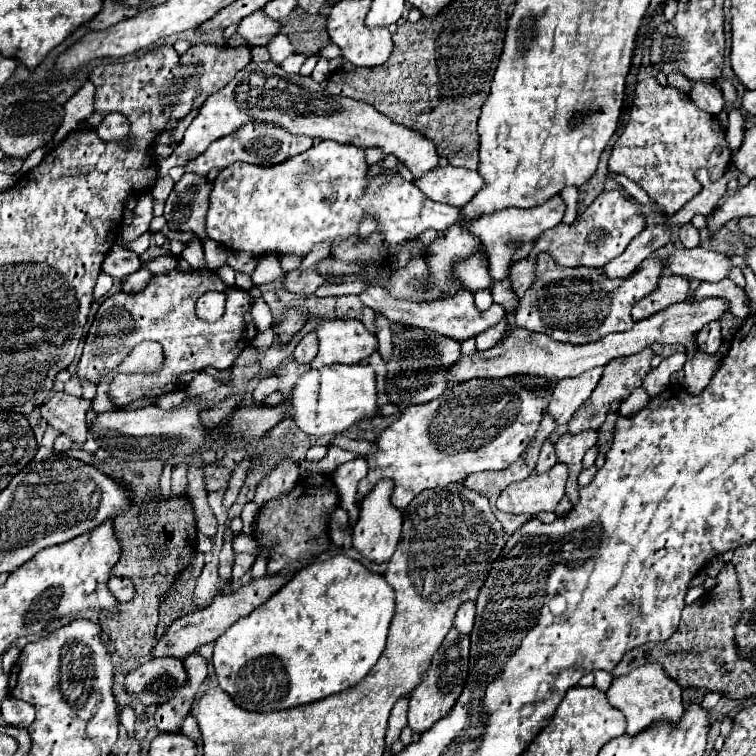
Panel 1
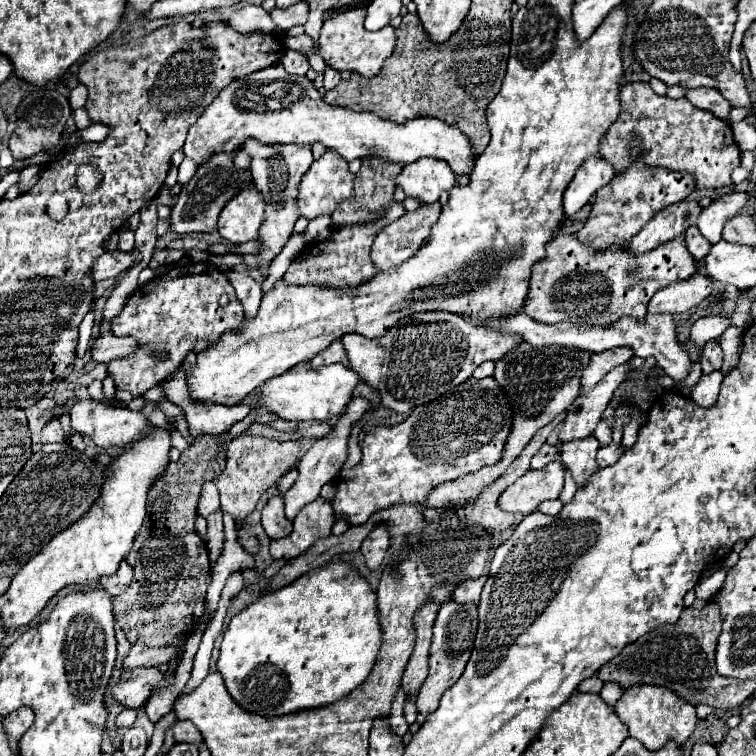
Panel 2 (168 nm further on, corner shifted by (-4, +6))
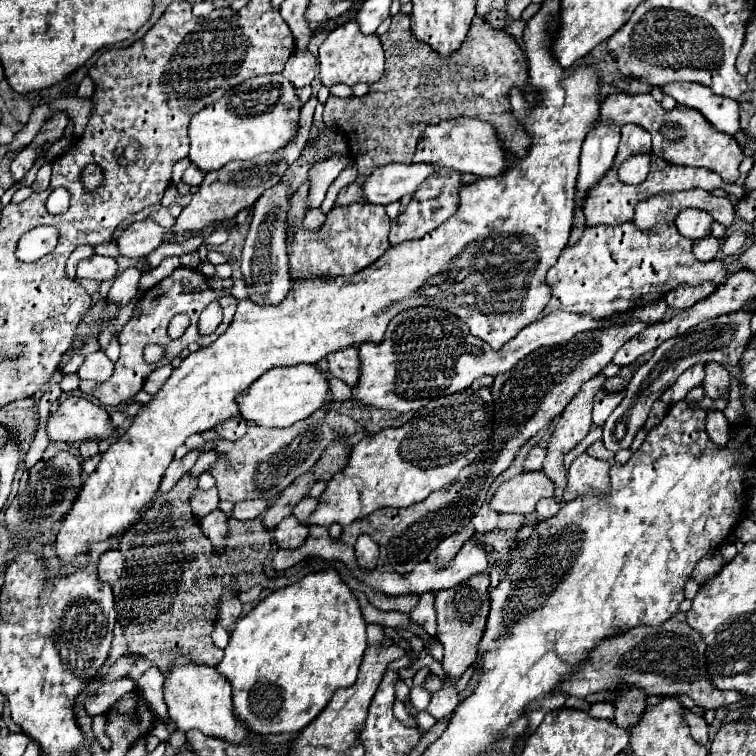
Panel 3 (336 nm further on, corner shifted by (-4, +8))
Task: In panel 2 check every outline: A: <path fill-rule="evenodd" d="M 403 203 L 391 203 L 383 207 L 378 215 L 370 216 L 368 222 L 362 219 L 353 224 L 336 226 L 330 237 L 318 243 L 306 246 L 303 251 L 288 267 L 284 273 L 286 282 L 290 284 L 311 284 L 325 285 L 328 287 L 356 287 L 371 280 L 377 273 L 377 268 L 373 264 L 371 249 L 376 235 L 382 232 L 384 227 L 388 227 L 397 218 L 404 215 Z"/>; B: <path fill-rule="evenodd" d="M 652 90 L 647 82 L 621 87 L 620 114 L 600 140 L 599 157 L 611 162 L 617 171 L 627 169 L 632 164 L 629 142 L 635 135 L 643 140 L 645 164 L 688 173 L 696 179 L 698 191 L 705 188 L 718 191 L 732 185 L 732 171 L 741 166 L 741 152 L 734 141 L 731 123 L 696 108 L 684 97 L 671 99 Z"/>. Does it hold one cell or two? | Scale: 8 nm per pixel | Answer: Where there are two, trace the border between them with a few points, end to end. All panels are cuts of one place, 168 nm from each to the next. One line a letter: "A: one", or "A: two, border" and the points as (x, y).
A: one
B: one

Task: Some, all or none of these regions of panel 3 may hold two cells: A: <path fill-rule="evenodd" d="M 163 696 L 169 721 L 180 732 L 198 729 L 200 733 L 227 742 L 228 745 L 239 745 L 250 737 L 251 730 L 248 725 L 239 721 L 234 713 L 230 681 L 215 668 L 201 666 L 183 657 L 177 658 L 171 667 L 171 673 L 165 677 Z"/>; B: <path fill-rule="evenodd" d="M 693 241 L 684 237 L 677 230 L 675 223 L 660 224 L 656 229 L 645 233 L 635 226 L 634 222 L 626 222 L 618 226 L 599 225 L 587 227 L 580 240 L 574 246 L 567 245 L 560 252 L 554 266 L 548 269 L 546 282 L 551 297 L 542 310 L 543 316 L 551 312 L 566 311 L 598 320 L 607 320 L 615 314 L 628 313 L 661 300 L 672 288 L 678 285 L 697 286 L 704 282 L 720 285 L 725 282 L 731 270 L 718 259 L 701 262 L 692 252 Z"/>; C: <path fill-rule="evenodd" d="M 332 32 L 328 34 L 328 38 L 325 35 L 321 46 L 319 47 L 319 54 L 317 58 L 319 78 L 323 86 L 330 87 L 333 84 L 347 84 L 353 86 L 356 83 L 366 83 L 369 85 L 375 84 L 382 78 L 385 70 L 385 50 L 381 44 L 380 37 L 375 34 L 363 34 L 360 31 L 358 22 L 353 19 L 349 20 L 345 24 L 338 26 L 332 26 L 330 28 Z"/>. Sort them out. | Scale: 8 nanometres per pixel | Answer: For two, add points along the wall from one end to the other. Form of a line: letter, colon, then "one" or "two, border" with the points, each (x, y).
A: one
B: one
C: one

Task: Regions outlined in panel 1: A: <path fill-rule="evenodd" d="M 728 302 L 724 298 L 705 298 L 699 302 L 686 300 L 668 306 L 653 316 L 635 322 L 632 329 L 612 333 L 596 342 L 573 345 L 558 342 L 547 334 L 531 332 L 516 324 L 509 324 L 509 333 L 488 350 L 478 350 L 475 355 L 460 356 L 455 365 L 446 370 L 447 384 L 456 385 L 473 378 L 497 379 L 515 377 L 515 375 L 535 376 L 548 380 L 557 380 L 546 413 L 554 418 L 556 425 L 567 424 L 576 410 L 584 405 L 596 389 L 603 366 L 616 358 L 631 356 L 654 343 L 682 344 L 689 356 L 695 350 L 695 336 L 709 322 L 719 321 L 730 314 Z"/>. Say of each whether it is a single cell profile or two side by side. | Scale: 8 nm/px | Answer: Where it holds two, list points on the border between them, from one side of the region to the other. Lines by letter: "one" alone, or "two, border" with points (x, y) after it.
A: two, border (601, 368), (595, 367), (577, 375), (561, 377), (557, 380)

